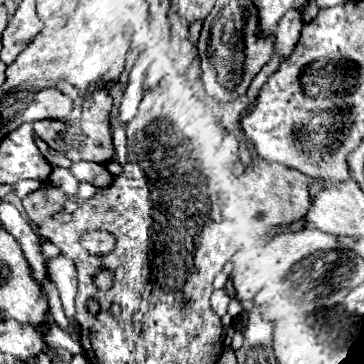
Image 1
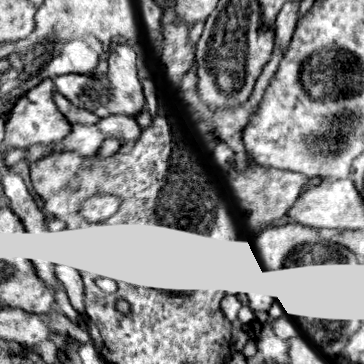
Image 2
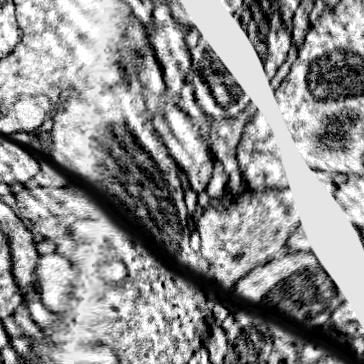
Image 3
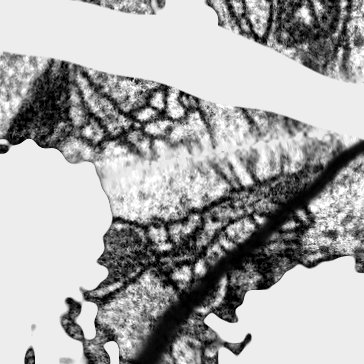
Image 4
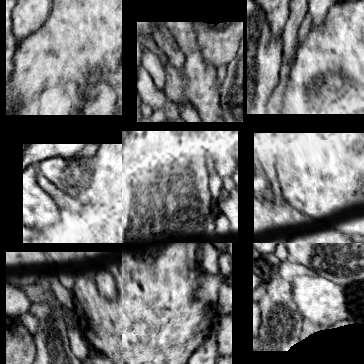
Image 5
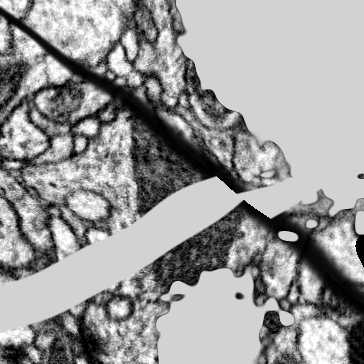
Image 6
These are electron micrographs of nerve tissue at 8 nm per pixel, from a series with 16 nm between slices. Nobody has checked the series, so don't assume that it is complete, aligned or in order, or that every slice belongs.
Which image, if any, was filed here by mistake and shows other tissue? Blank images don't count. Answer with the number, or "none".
4

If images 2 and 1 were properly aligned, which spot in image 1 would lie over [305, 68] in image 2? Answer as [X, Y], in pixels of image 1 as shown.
[305, 70]

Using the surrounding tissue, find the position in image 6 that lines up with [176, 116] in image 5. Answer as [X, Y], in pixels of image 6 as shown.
[138, 83]

